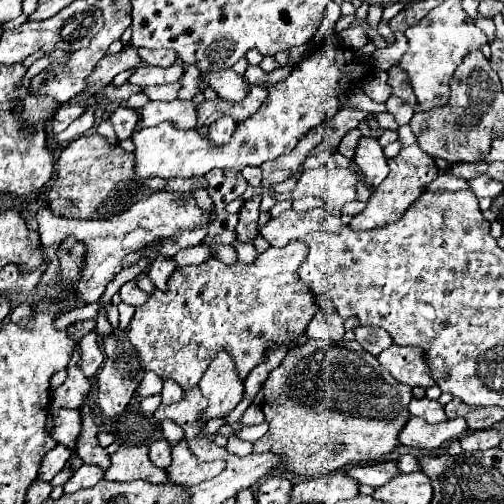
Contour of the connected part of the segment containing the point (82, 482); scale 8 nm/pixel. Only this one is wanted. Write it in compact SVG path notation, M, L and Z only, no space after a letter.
M81 465L75 475L65 483L65 493L75 493L79 489L91 489L97 485L97 481L103 479L103 469L99 469L97 465Z

